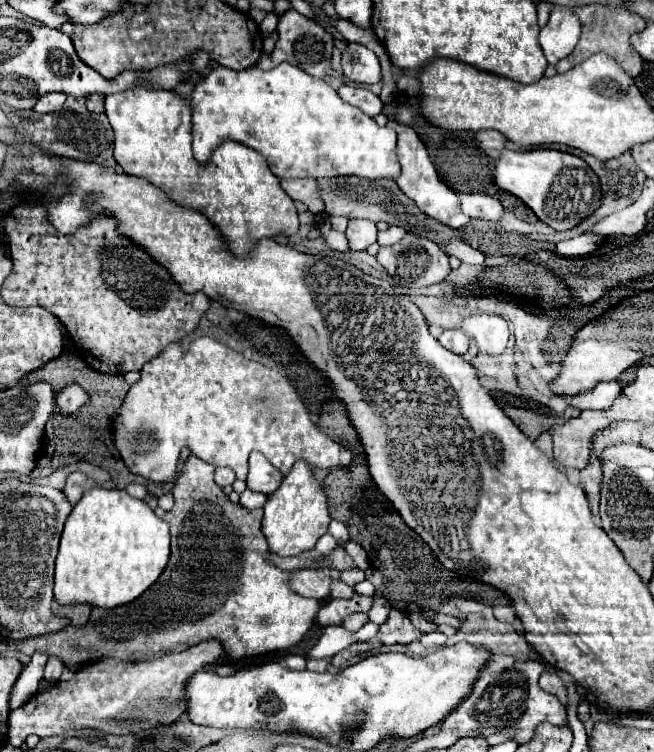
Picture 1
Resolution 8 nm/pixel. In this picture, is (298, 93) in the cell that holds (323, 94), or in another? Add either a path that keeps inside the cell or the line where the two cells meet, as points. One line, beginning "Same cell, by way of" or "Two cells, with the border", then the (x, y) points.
Same cell, by way of (312, 88)

